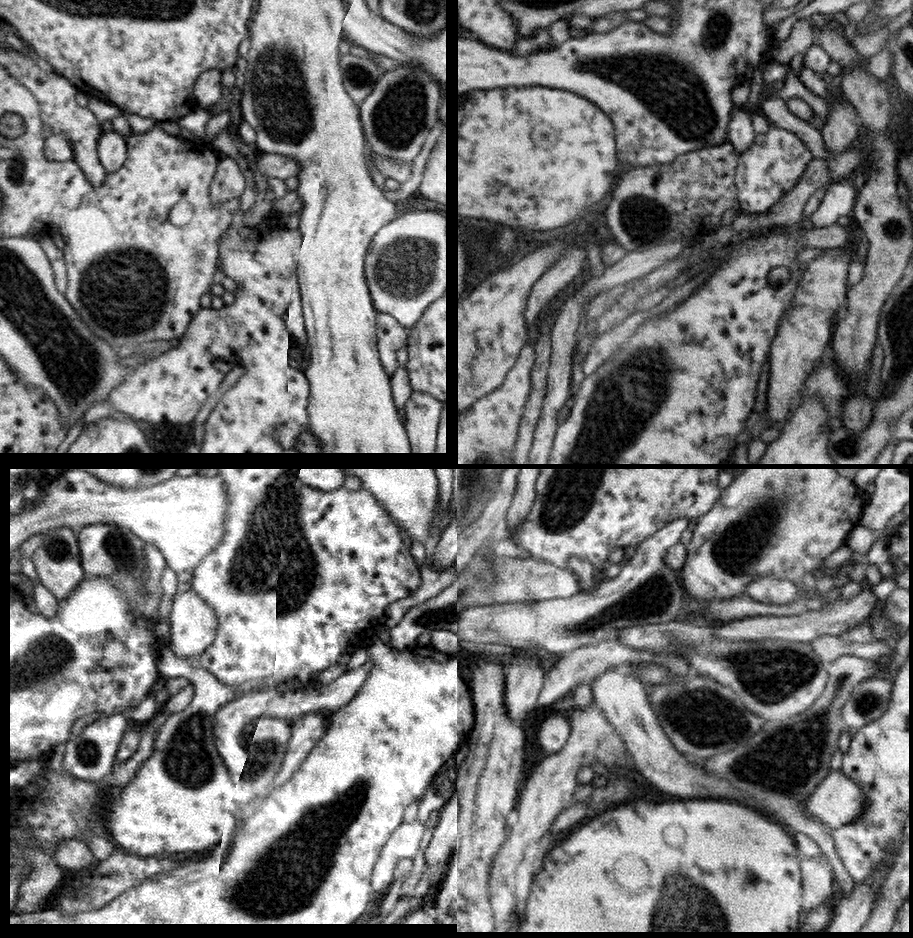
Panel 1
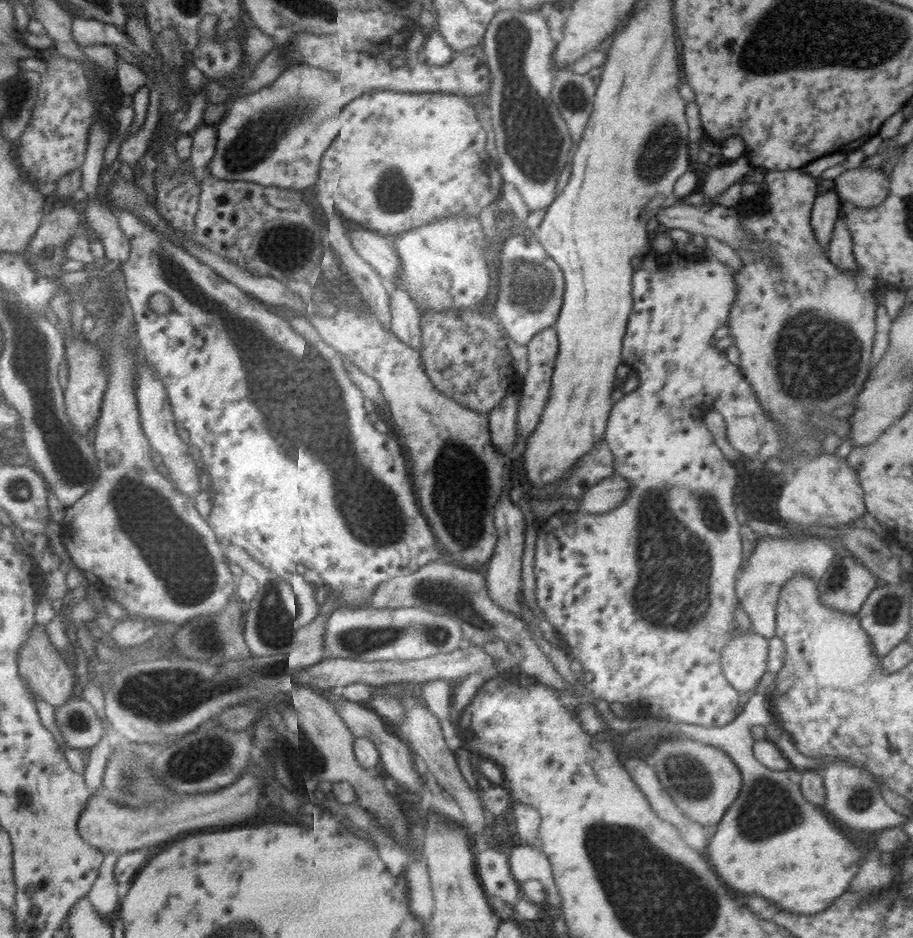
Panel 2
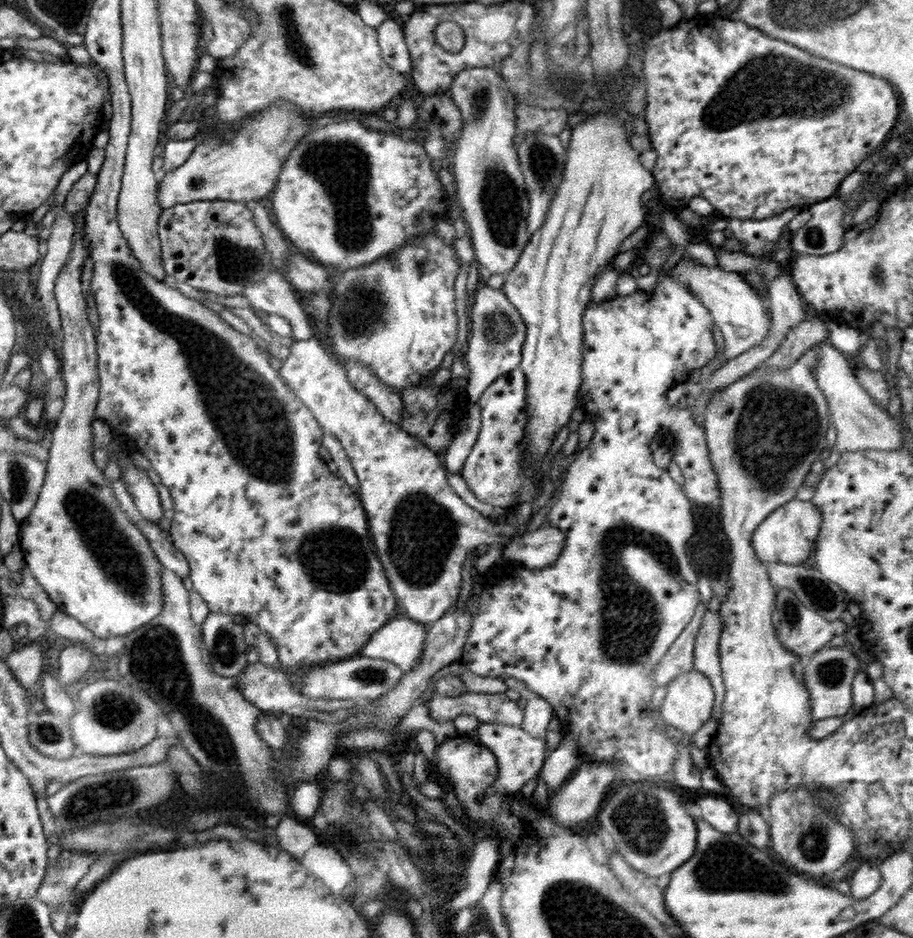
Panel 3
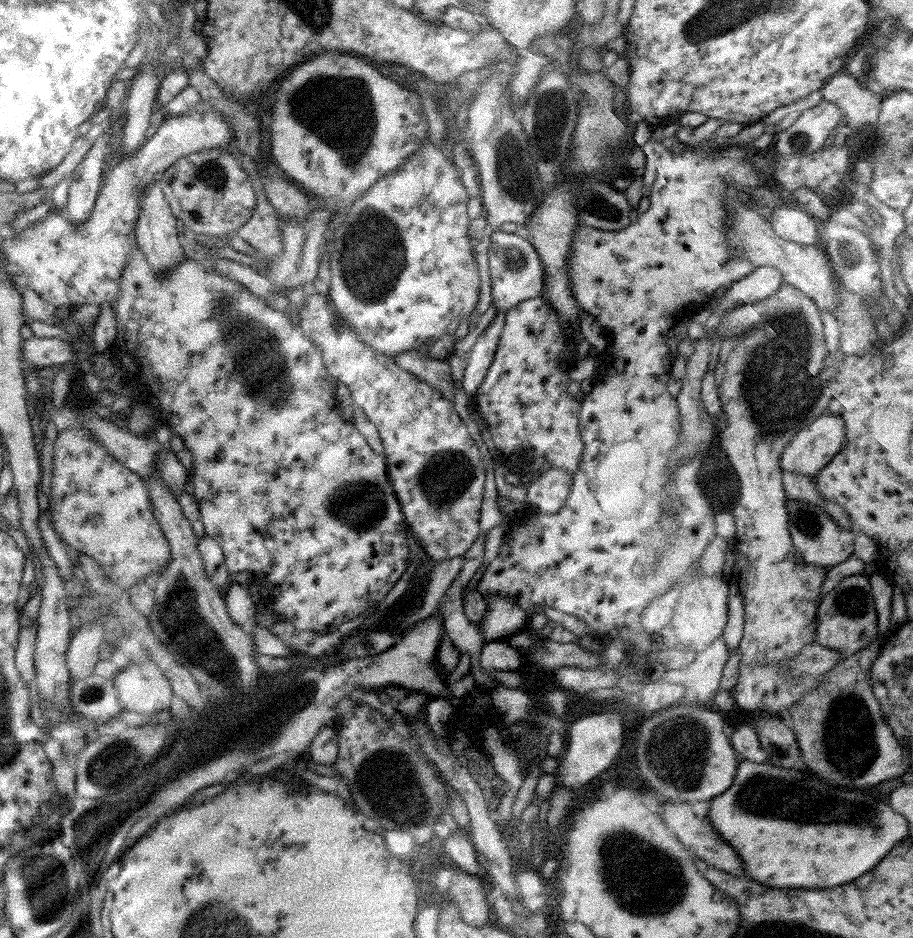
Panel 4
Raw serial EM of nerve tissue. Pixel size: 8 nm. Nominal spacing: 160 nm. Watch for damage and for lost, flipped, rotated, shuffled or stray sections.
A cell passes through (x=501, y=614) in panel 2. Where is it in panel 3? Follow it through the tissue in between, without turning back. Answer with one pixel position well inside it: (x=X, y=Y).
(x=401, y=641)

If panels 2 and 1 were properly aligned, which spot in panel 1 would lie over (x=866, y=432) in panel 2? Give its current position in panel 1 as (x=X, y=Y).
(x=69, y=375)

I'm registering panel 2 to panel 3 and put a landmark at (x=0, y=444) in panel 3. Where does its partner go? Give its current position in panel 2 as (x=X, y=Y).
(x=39, y=429)

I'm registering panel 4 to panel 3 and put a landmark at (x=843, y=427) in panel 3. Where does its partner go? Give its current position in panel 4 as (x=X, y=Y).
(x=841, y=333)

